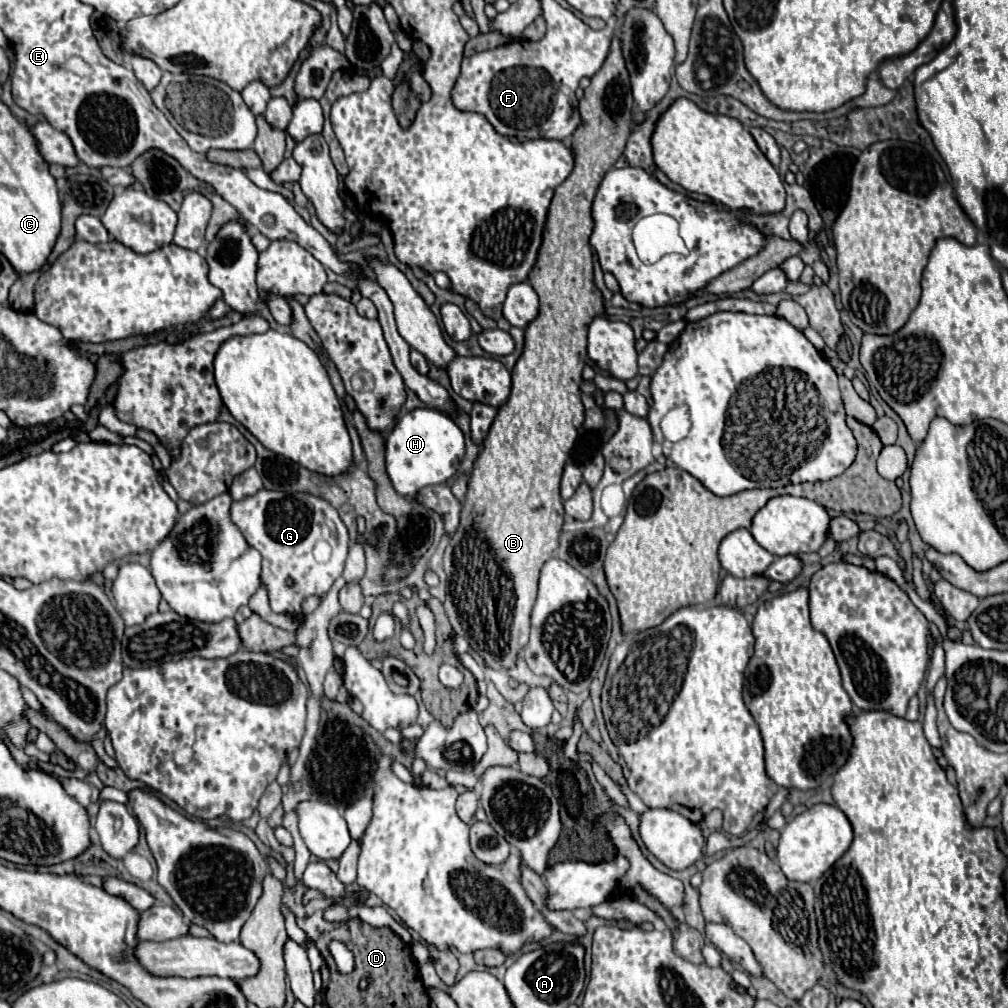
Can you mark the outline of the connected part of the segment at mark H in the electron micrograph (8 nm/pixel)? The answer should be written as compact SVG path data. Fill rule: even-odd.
M432 408L406 412L386 438L386 470L394 490L412 498L420 488L448 482L464 456L464 434L446 414Z

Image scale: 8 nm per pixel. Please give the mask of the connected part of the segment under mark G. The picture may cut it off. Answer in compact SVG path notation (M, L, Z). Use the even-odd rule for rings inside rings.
M260 490L254 496L248 496L240 502L232 504L232 522L242 530L246 542L250 546L254 546L256 550L260 550L262 554L262 582L268 586L268 596L270 596L270 606L272 612L276 614L292 614L292 616L300 616L300 604L306 596L324 596L330 586L334 584L334 580L342 574L344 570L344 560L348 556L348 530L344 526L344 522L340 520L336 508L320 498L320 496L312 496L312 494L304 494L304 492L276 492L276 490ZM286 578L292 578L294 584L288 586Z

